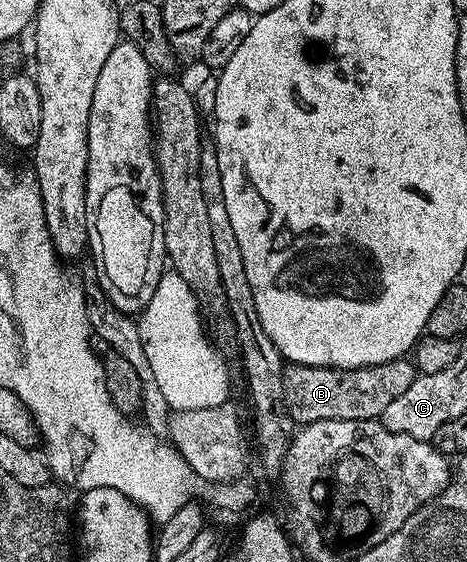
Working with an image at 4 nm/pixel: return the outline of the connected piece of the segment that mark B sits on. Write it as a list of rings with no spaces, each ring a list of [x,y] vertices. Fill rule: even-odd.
[[[406,358],[357,370],[325,369],[323,367],[286,364],[283,368],[283,409],[297,425],[319,420],[365,420],[380,418],[386,406],[401,397],[415,380],[414,362]]]

